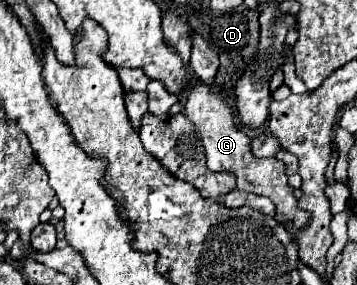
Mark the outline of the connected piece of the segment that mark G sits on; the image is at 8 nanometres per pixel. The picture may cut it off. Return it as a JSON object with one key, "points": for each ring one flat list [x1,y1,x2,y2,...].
{"points":[[204,83,192,85,190,93,188,93,184,115,196,125,196,131,202,135,202,143,206,149,210,171,234,173,238,179,240,191,270,197,276,205,276,213,280,213,292,221,292,229,298,231,298,229,304,229,304,225,308,225,311,214,298,207,296,197,294,197,294,189,290,189,288,177,284,173,286,165,282,161,278,161,276,157,256,159,250,153,250,137,236,125,234,113,228,107,228,103,222,99,222,95,216,91,216,85,204,85]]}

